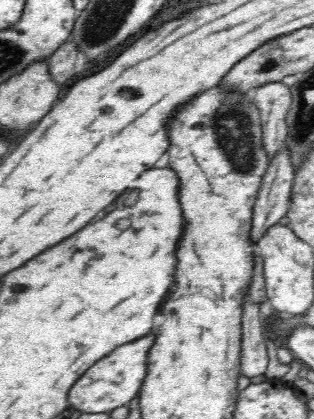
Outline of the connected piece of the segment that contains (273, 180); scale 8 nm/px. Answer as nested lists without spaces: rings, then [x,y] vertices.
[[[284,148],[282,154],[270,162],[268,168],[270,170],[264,176],[264,182],[261,183],[253,206],[249,240],[251,240],[251,246],[254,247],[254,254],[258,242],[264,238],[268,228],[272,228],[272,225],[276,225],[287,214],[294,182],[292,178],[294,172],[287,148]]]

